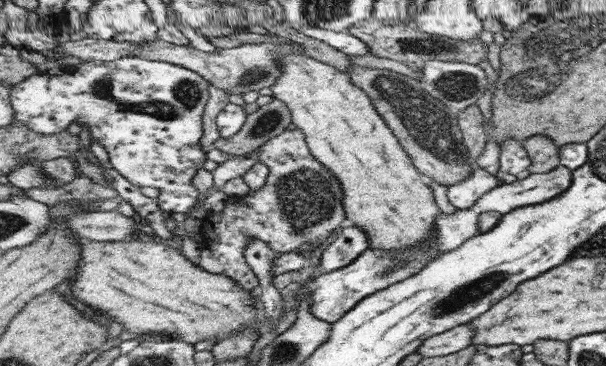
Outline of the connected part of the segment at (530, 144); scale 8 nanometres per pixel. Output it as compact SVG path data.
M531 135L521 144L530 161L526 169L530 174L544 174L560 164L558 147L546 135Z

